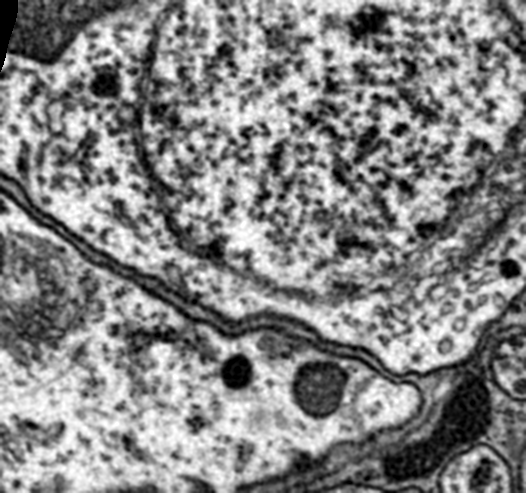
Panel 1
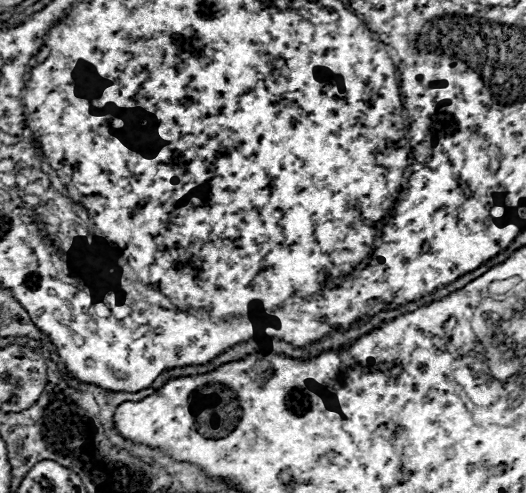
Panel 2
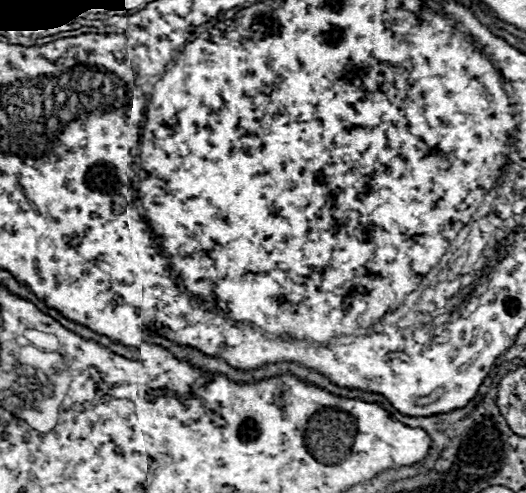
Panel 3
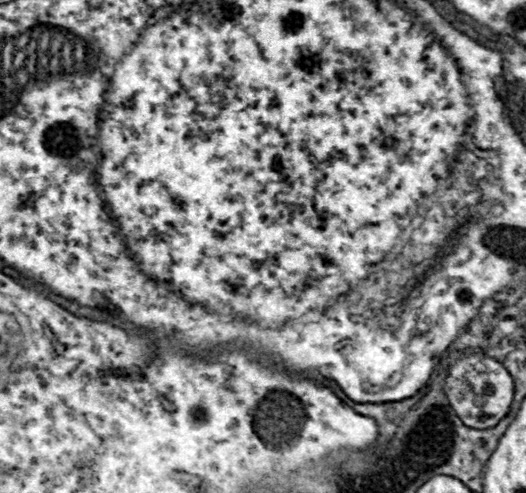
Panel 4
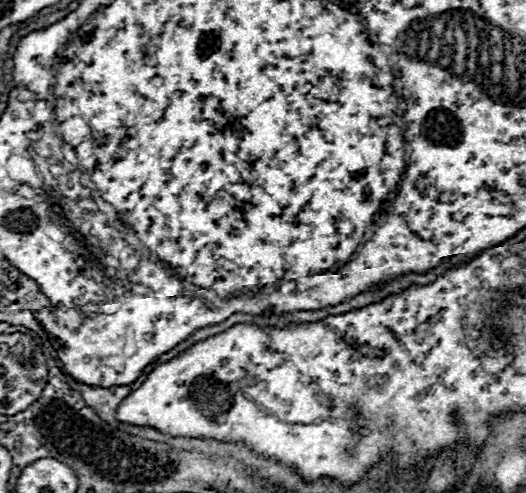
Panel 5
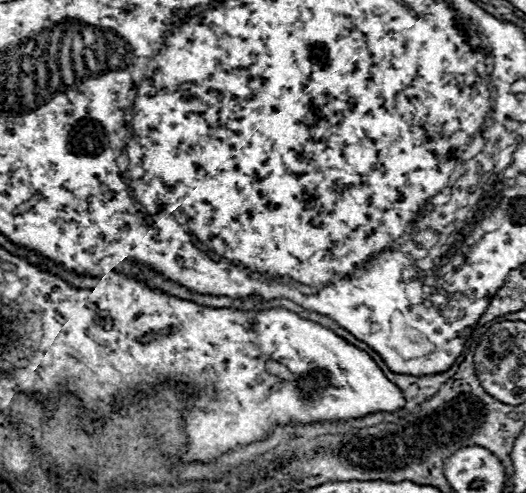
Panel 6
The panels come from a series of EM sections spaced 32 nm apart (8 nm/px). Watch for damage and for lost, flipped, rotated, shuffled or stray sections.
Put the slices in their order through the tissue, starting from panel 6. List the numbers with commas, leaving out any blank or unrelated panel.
6, 5, 4, 3, 2, 1

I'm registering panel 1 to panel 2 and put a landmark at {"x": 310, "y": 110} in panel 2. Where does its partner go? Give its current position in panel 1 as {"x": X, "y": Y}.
{"x": 241, "y": 80}

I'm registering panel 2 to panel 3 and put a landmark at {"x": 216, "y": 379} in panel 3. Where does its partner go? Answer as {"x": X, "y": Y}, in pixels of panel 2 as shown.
{"x": 329, "y": 350}

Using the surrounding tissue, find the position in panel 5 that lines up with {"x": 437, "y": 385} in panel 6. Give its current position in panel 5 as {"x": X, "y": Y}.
{"x": 87, "y": 396}

